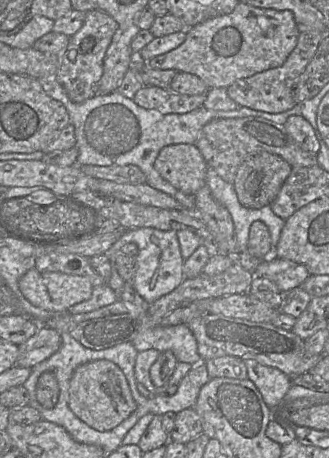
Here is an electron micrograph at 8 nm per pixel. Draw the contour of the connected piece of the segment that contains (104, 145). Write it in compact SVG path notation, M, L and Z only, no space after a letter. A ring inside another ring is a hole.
M56 79L41 80L41 84L47 95L61 102L68 111L79 152L77 166L137 166L144 173L146 184L174 198L187 209L195 209L195 197L178 190L159 175L154 168L159 152L174 144L195 145L203 127L218 119L218 111L240 107L229 97L226 88L208 89L201 108L184 114L161 114L156 110L140 107L118 91L110 94L98 93L82 103L75 103Z

